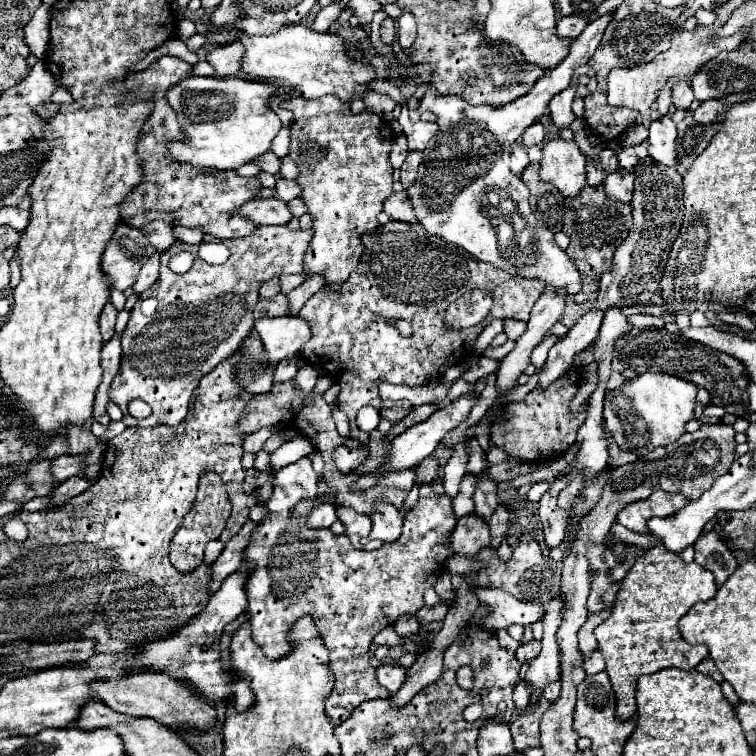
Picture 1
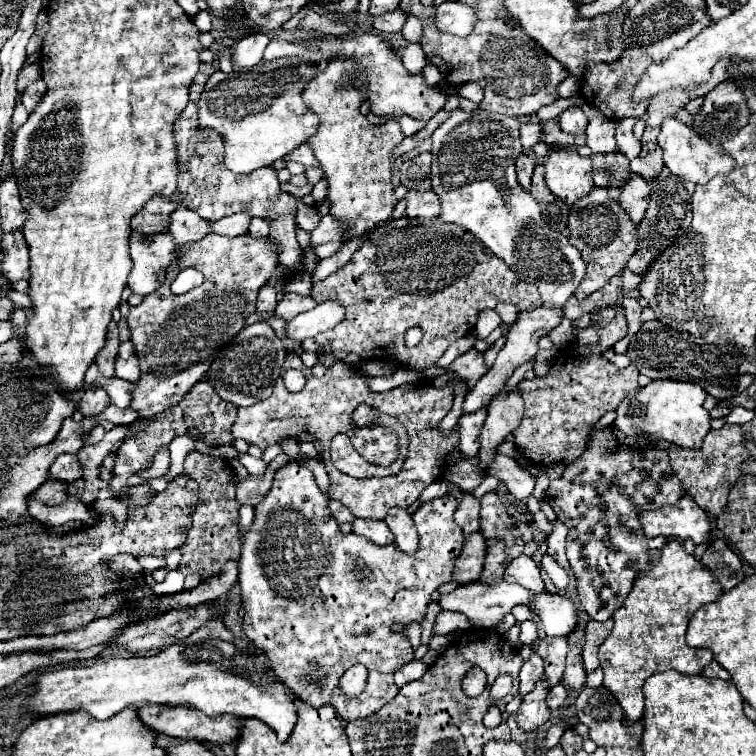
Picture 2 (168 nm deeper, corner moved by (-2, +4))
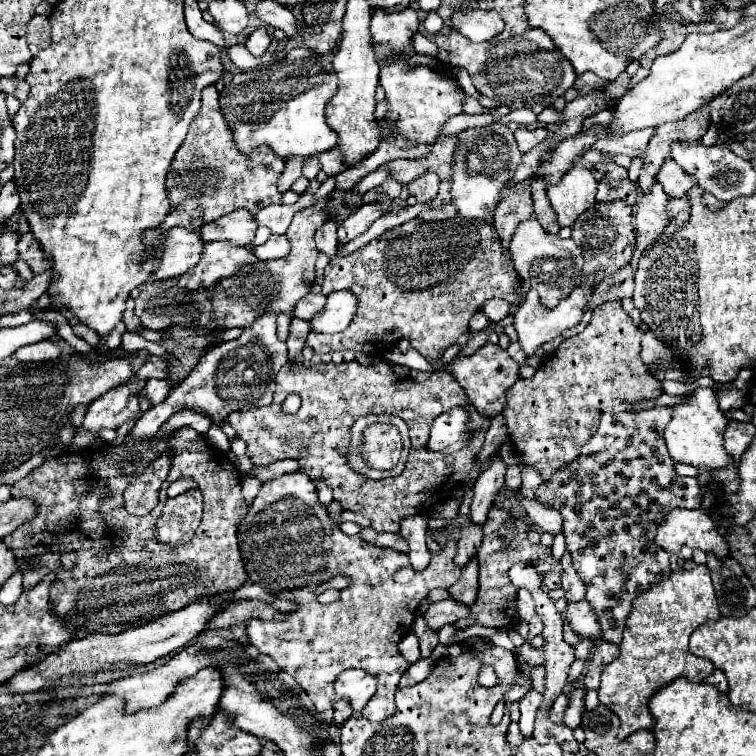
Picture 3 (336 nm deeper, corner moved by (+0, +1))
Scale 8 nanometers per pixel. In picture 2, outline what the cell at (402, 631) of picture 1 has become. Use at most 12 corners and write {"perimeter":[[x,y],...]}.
{"perimeter":[[419,623],[407,625],[407,639],[413,650],[421,645]]}

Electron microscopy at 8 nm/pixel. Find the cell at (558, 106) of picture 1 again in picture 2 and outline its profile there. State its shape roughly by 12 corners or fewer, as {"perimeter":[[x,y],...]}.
{"perimeter":[[569,108],[559,116],[561,130],[585,134],[587,116],[581,108]]}

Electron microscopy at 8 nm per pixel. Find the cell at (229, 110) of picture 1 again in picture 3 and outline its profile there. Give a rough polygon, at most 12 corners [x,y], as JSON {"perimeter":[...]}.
{"perimeter":[[291,49],[279,81],[225,85],[237,149],[281,159],[333,149],[329,57]]}

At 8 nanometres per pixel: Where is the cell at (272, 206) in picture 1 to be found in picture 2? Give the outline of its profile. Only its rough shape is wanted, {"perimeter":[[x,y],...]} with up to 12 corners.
{"perimeter":[[297,202],[299,228],[305,232],[319,224],[321,216],[315,208]]}

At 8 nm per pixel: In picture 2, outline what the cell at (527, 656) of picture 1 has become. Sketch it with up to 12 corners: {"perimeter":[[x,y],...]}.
{"perimeter":[[533,652],[519,672],[519,696],[535,688],[543,660]]}

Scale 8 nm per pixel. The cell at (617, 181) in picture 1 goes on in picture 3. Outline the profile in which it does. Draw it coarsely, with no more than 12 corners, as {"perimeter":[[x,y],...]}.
{"perimeter":[[659,183],[639,195],[631,269],[667,227],[669,195]]}

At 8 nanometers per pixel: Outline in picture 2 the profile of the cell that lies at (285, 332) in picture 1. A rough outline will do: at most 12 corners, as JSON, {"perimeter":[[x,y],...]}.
{"perimeter":[[321,302],[287,324],[291,340],[313,338],[345,318],[341,302]]}

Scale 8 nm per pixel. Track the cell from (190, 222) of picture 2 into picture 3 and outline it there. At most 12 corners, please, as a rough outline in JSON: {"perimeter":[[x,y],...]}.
{"perimeter":[[233,211],[201,225],[203,241],[249,245],[255,237],[253,215]]}

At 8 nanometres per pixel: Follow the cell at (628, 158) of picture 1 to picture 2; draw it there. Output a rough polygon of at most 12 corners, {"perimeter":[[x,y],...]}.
{"perimeter":[[661,148],[631,160],[631,172],[657,178],[663,168]]}

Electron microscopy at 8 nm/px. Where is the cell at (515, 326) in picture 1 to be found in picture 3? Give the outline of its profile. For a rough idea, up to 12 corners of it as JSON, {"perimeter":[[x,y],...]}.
{"perimeter":[[487,301],[483,313],[493,321],[503,321],[511,313],[511,303]]}

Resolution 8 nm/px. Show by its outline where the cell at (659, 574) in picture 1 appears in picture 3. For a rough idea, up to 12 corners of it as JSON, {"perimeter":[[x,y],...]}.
{"perimeter":[[685,561],[633,599],[599,701],[621,739],[653,727],[647,701],[713,663],[689,635],[717,617],[707,565]]}

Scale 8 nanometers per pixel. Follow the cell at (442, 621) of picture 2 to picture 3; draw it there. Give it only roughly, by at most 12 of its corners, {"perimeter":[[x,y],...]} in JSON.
{"perimeter":[[499,507],[483,523],[479,593],[465,623],[513,629],[509,567],[551,549]]}

